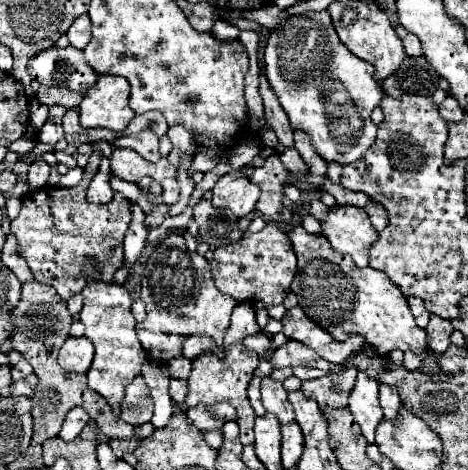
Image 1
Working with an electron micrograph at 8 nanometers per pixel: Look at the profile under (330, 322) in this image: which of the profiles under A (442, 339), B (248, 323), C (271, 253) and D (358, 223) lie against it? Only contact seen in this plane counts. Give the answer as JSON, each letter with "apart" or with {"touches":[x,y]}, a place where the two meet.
{"A":{"touches":[427,339]},"B":"apart","C":{"touches":[296,259]},"D":{"touches":[340,252]}}

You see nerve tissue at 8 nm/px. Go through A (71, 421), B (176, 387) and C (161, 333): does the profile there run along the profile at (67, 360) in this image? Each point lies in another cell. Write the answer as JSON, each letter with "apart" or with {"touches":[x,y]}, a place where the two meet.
{"A":"apart","B":"apart","C":"apart"}

